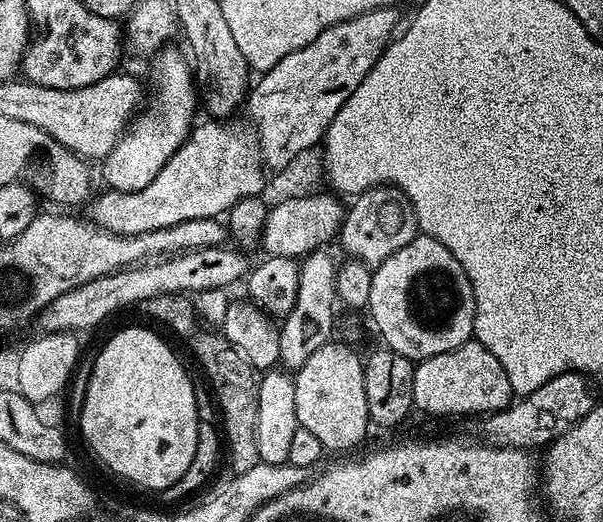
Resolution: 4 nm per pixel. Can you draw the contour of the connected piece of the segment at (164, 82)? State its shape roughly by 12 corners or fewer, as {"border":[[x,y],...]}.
{"border":[[152,55],[147,105],[103,162],[104,185],[145,189],[188,140],[194,67]]}

